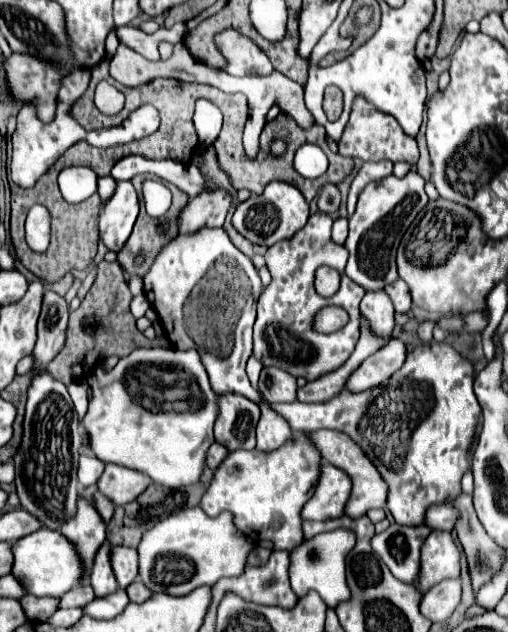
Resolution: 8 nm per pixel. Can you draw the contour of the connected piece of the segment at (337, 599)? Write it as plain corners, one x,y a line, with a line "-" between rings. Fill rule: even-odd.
337,528
331,532
321,532
309,540
303,540
297,548
291,550
291,566
289,566
289,578
291,588
297,594
297,598
307,596
309,592
317,592
321,600
329,608
337,608
337,604
349,600
349,584
345,576
345,556
353,550
355,536
347,528

